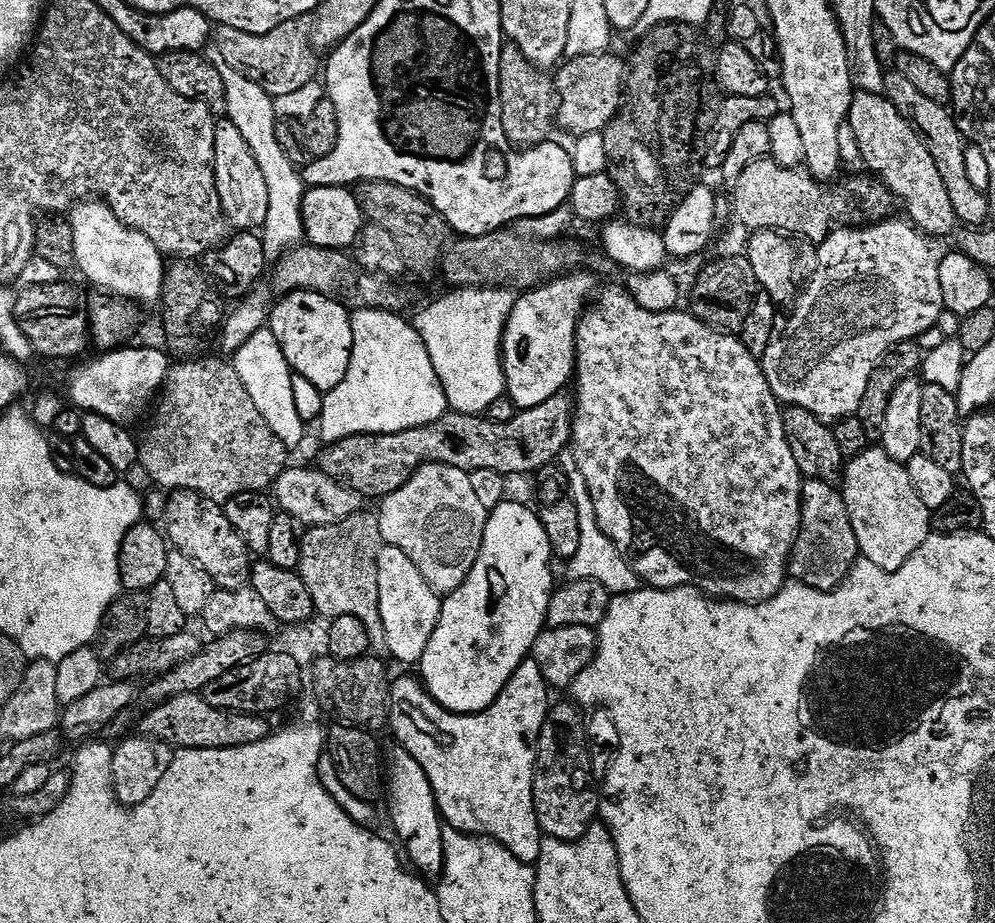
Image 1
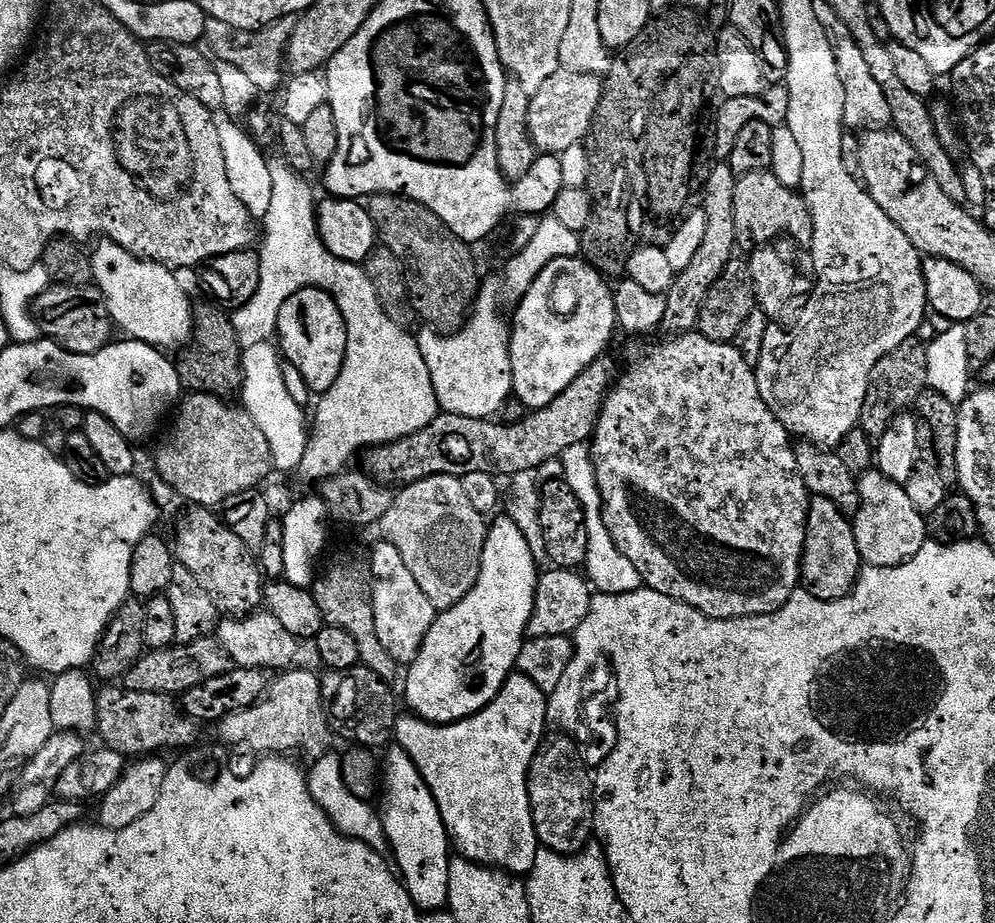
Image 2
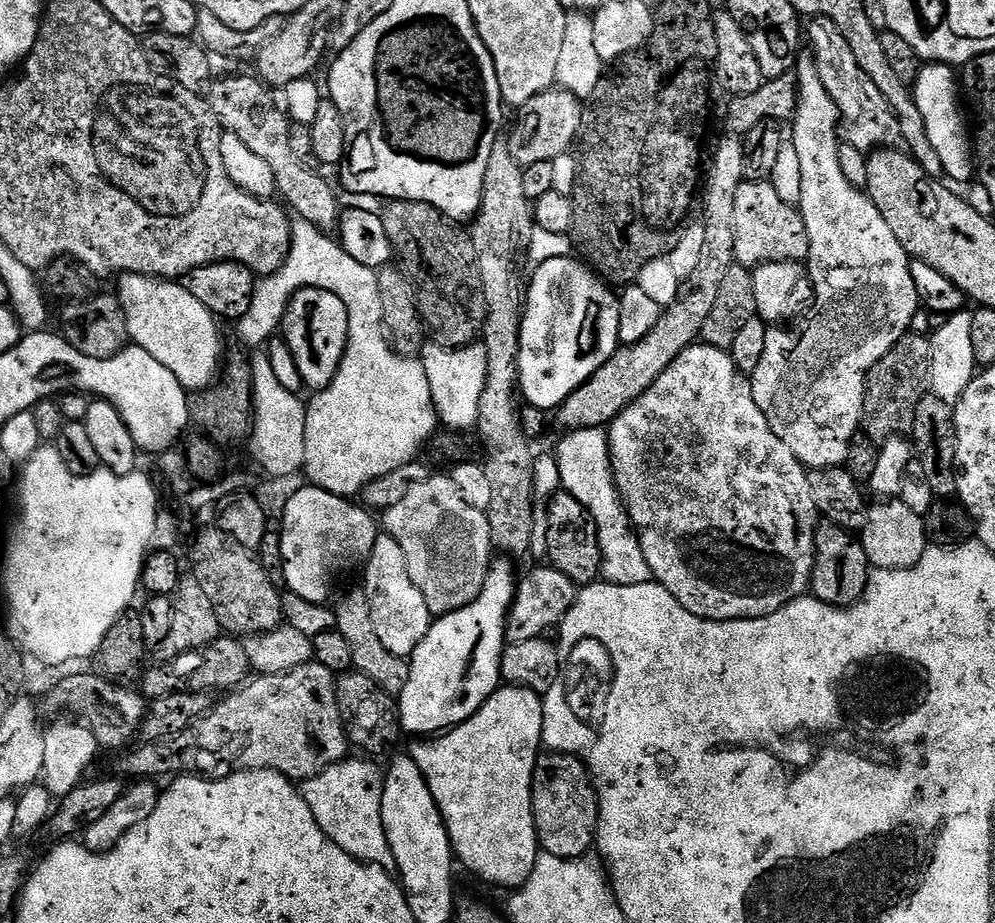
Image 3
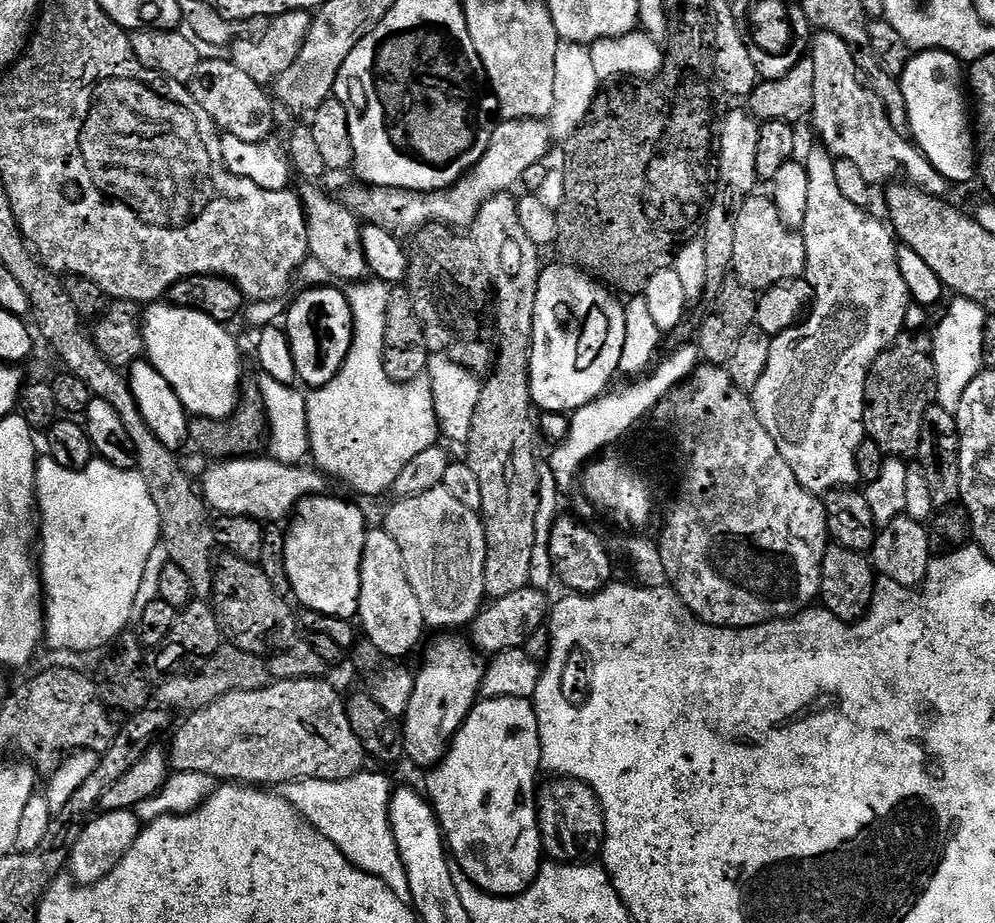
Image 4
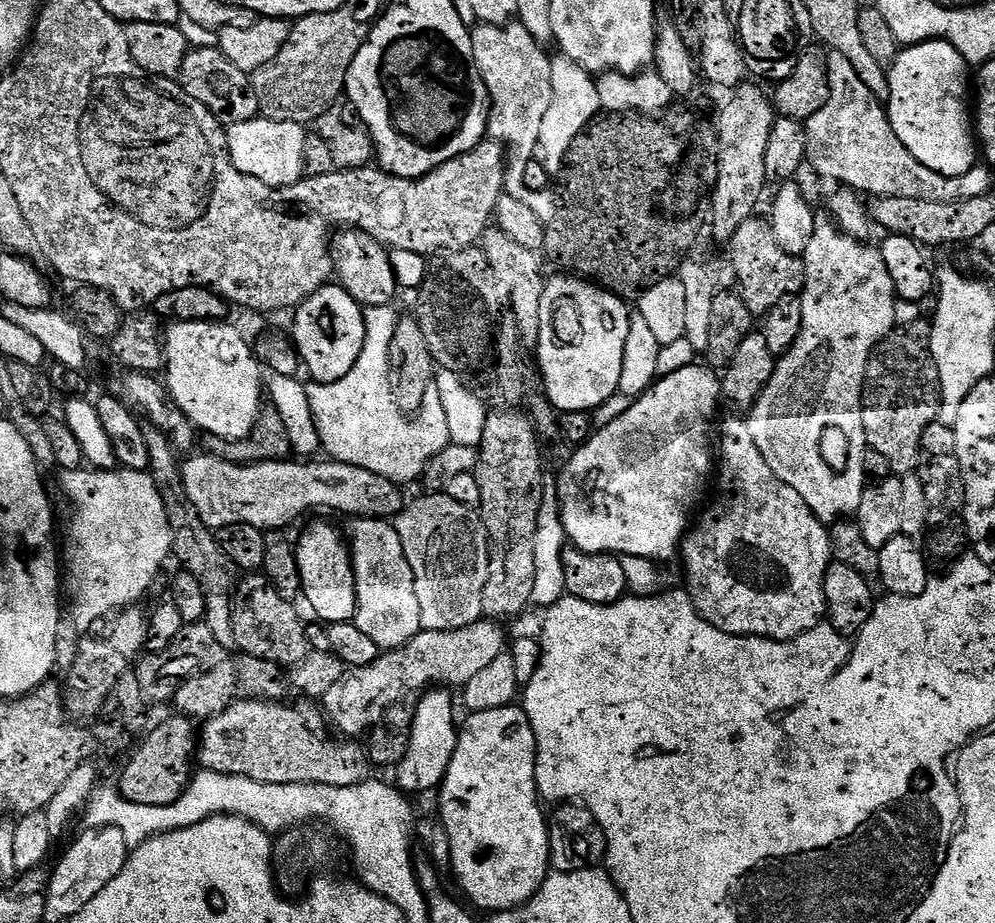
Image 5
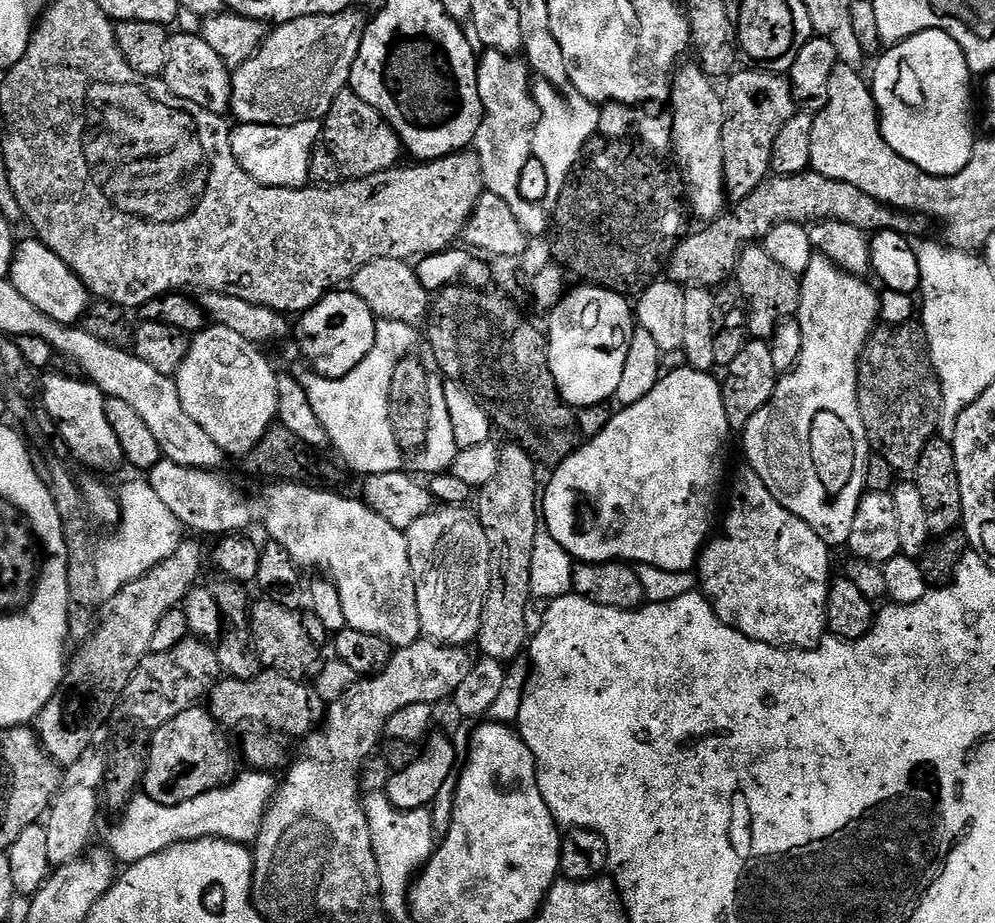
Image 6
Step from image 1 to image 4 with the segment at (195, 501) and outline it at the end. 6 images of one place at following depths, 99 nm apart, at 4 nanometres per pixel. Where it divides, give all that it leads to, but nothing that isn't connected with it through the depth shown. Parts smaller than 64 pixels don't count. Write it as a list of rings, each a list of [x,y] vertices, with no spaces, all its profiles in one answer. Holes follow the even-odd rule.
[[[231,554],[225,555],[223,558],[225,560],[221,559],[215,569],[215,580],[210,599],[220,623],[223,639],[231,647],[246,650],[246,654],[271,658],[277,653],[286,653],[298,640],[298,635],[296,635],[296,632],[298,633],[298,616],[295,611],[292,613],[293,605],[285,597],[280,596],[278,590],[274,590],[274,586],[270,586],[270,578],[266,578],[266,574],[260,569],[259,564],[239,560],[237,556]]]

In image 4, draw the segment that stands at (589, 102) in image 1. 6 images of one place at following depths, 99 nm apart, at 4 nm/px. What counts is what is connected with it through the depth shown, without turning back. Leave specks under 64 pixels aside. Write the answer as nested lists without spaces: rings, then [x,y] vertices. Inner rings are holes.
[[[501,119],[493,127],[486,154],[482,154],[471,172],[467,172],[451,188],[445,188],[442,192],[407,192],[401,188],[356,186],[346,197],[346,203],[361,221],[381,224],[386,231],[393,234],[415,234],[428,224],[446,224],[453,230],[468,230],[486,201],[497,192],[512,190],[516,183],[519,185],[526,170],[541,163],[552,144],[554,145],[552,131],[543,119]]]

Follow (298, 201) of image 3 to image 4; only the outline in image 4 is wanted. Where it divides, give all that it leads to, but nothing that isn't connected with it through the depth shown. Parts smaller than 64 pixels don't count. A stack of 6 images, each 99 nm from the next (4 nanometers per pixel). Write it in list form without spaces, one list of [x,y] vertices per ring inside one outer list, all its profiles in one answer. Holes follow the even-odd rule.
[[[201,59],[198,70],[194,70],[194,78],[190,82],[190,91],[194,102],[210,114],[221,133],[242,138],[242,142],[264,142],[269,139],[272,127],[276,124],[276,112],[272,109],[274,100],[266,93],[265,85],[254,82],[250,74],[238,70],[231,59]],[[304,182],[298,188],[298,195],[304,201],[306,234],[311,259],[322,262],[333,281],[360,282],[369,275],[366,254],[362,250],[361,221],[347,203],[331,200],[326,193],[312,182]]]

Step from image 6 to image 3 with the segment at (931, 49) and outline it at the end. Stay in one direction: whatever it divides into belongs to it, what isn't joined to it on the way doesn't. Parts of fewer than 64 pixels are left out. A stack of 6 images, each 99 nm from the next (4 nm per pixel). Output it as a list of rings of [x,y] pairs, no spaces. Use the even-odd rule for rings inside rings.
[[[925,63],[916,79],[914,95],[918,114],[922,114],[922,122],[926,122],[926,138],[930,138],[930,146],[934,146],[938,159],[942,161],[944,176],[967,185],[974,176],[974,140],[960,113],[962,92],[958,87],[957,69],[950,64]]]

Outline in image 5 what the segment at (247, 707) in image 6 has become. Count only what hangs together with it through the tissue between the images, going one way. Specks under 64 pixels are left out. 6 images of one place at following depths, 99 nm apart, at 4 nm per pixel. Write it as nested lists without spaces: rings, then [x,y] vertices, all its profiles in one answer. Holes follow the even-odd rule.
[[[243,654],[229,655],[214,670],[206,670],[197,676],[189,676],[177,687],[174,697],[175,711],[179,715],[188,717],[193,722],[203,722],[222,714],[237,700],[274,700],[283,701],[290,692],[286,683],[285,673],[281,665],[266,662],[262,658],[254,658]]]

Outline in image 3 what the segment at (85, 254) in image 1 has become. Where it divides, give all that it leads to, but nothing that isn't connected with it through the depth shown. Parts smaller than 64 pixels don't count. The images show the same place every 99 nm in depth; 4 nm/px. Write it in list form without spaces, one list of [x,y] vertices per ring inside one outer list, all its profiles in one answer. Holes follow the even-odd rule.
[[[129,272],[119,277],[118,283],[120,283],[118,299],[120,309],[126,318],[129,341],[135,347],[146,350],[150,358],[162,362],[162,366],[166,366],[166,370],[170,370],[170,374],[174,374],[174,378],[178,378],[178,382],[189,393],[212,387],[222,364],[220,332],[216,329],[218,320],[212,311],[202,306],[202,302],[198,302],[198,298],[194,298],[194,294],[190,294],[190,290],[186,290],[183,283],[173,282],[168,278],[139,276]]]

